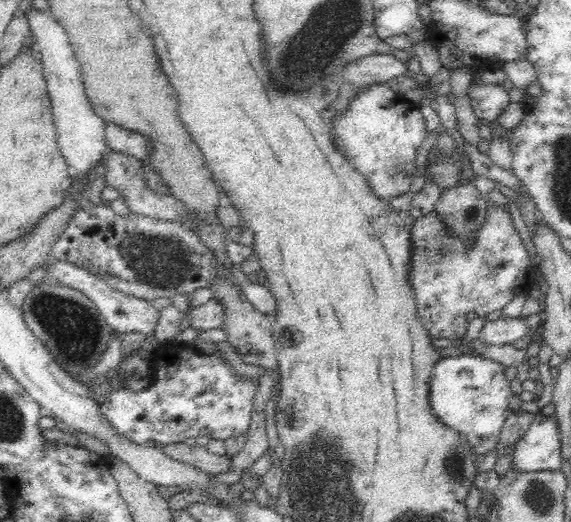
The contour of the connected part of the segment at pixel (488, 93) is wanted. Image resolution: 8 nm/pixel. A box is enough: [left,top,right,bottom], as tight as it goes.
[469,84,510,121]

